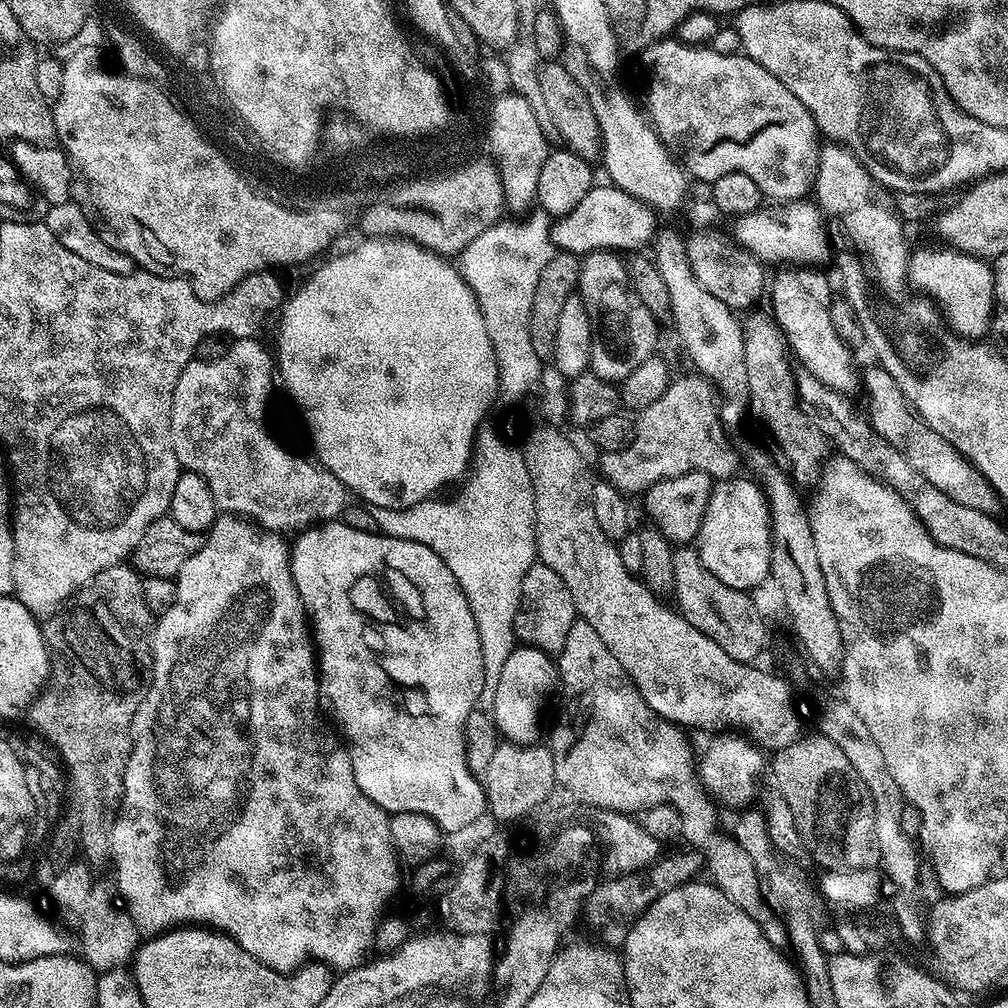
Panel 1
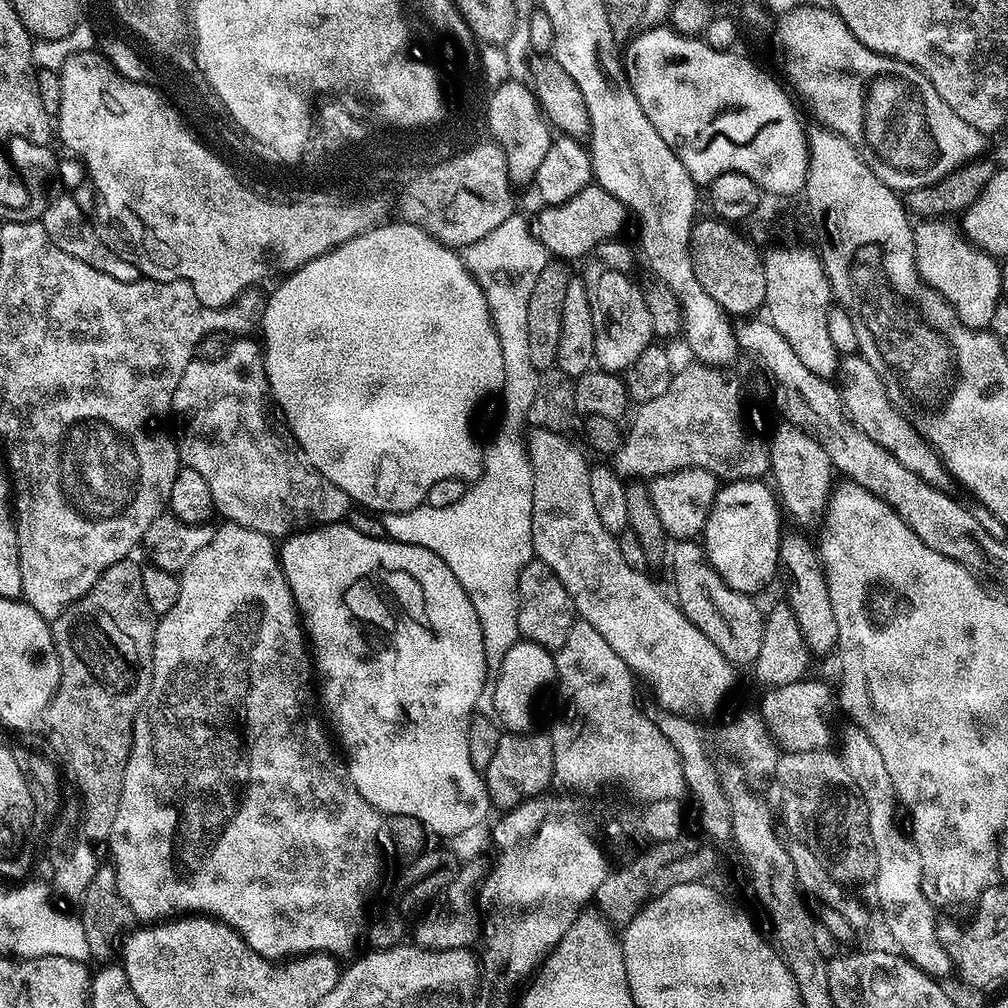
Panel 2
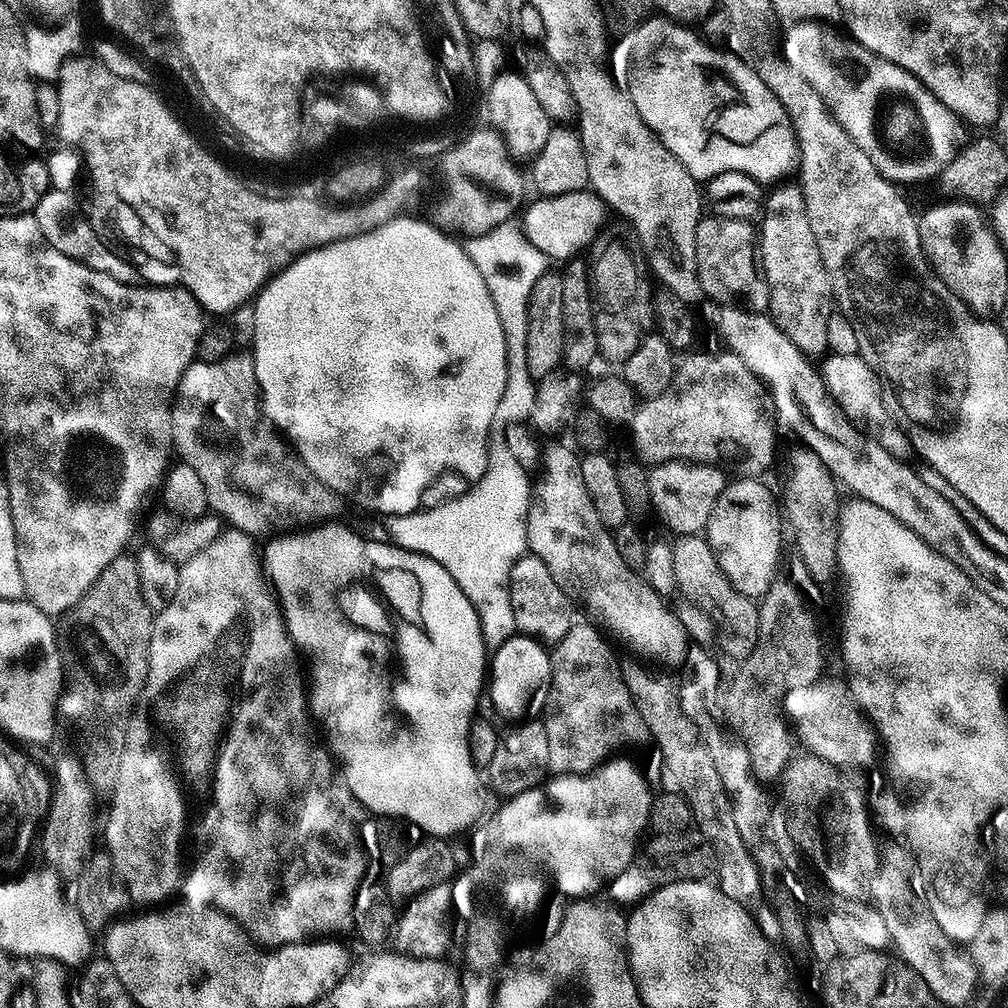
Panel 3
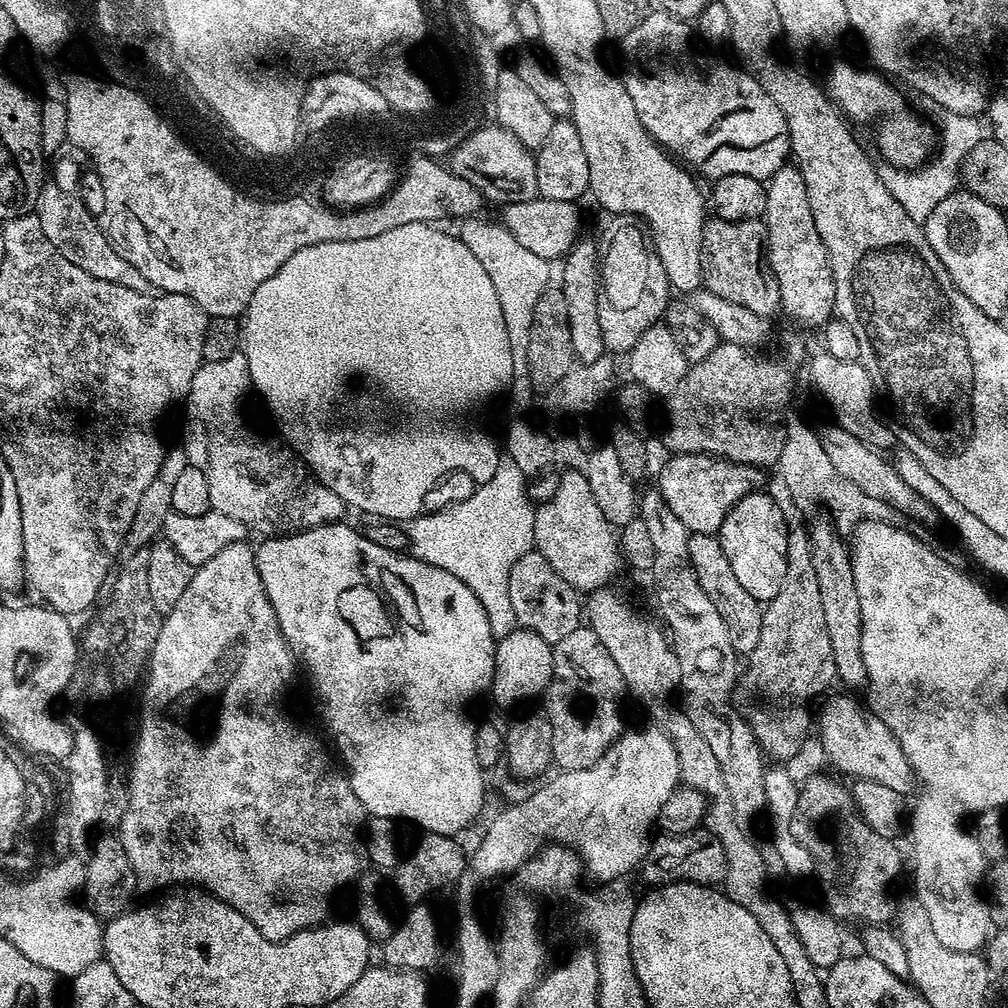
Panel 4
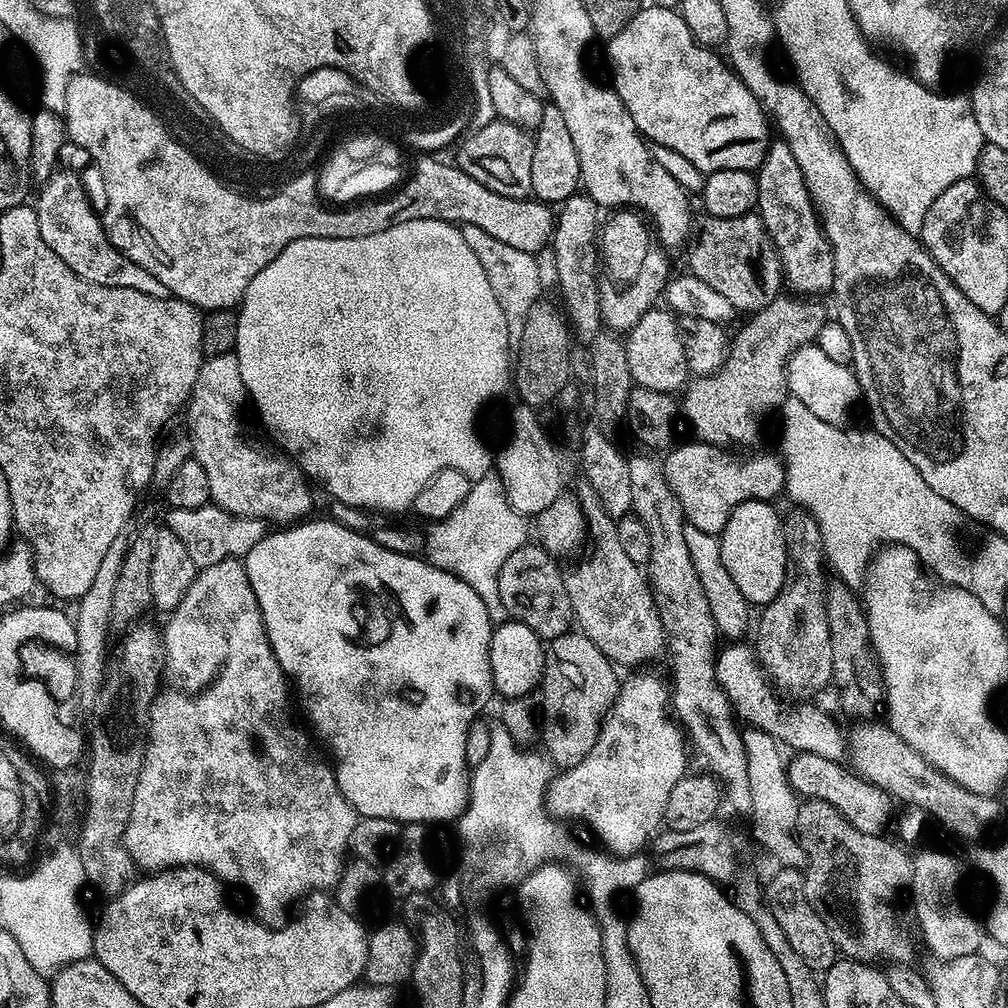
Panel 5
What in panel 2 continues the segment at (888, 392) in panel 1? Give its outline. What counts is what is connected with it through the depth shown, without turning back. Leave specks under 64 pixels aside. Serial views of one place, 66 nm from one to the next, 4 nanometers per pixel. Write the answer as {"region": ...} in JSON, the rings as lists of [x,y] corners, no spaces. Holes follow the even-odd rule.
{"region":[[[848,354],[843,357],[842,376],[844,372],[844,380],[848,383],[842,388],[844,411],[866,435],[878,442],[878,446],[894,454],[894,458],[898,458],[898,462],[902,462],[906,470],[918,474],[918,478],[922,478],[927,484],[939,485],[940,479],[944,474],[946,476],[946,464],[940,452],[920,428],[916,429],[904,417],[903,410],[888,397],[888,388],[884,385],[879,370],[862,357],[860,354]]]}

